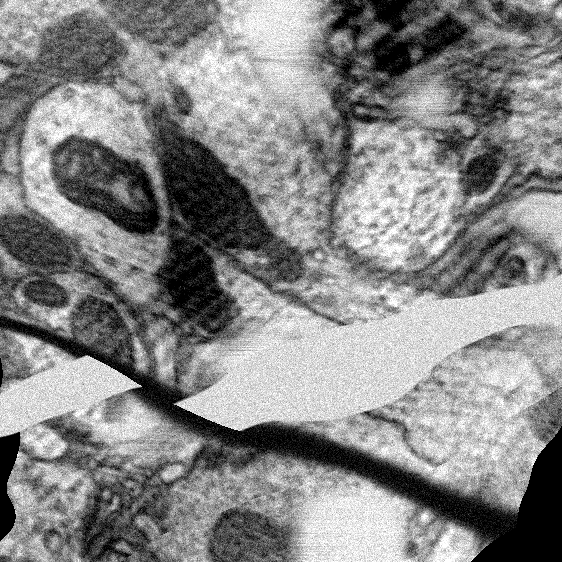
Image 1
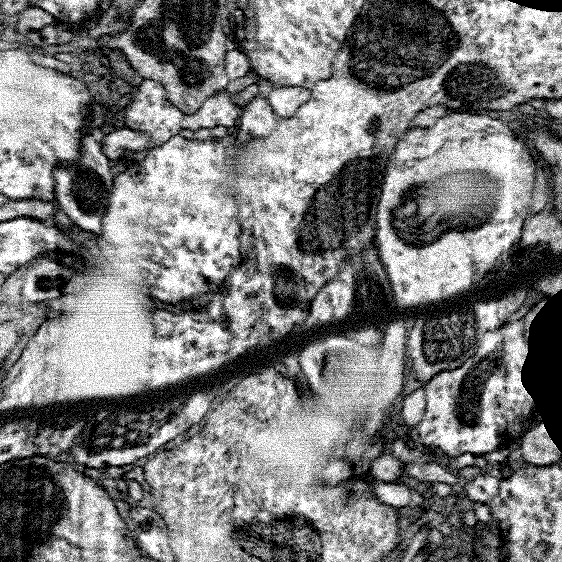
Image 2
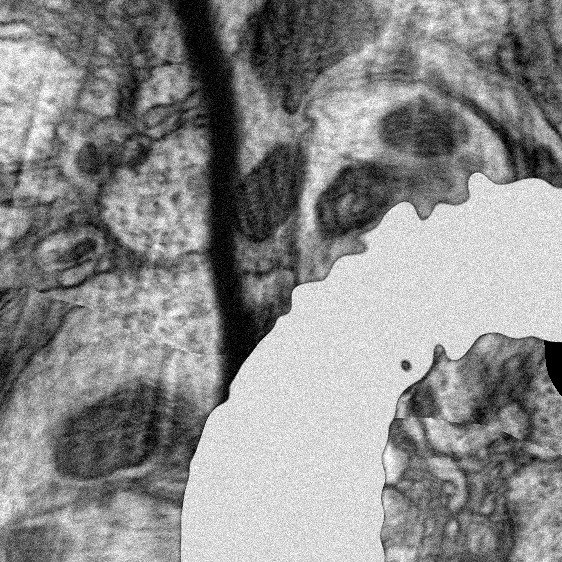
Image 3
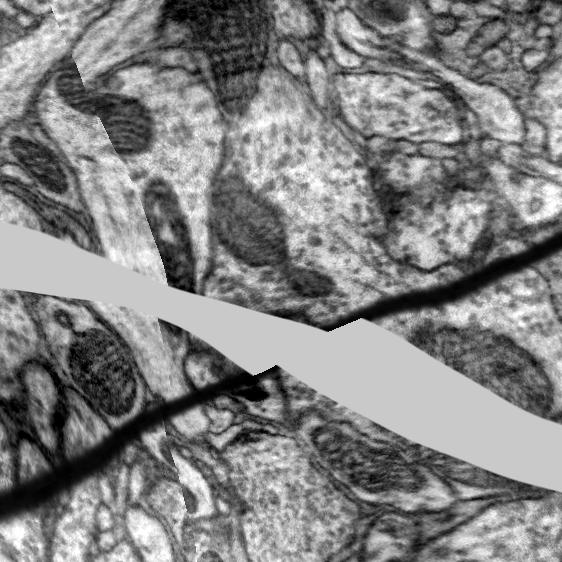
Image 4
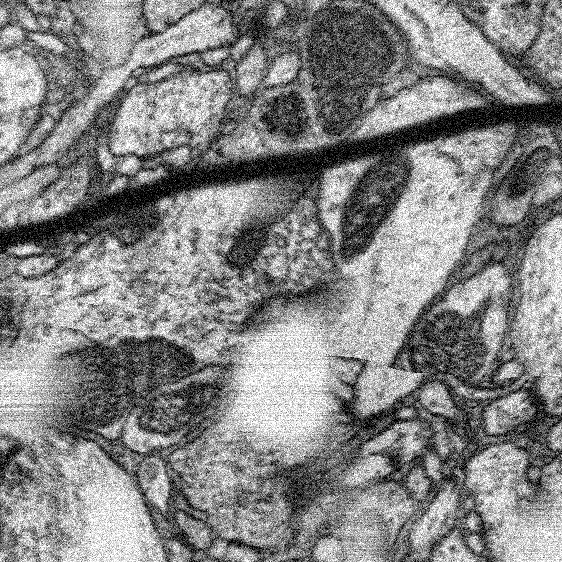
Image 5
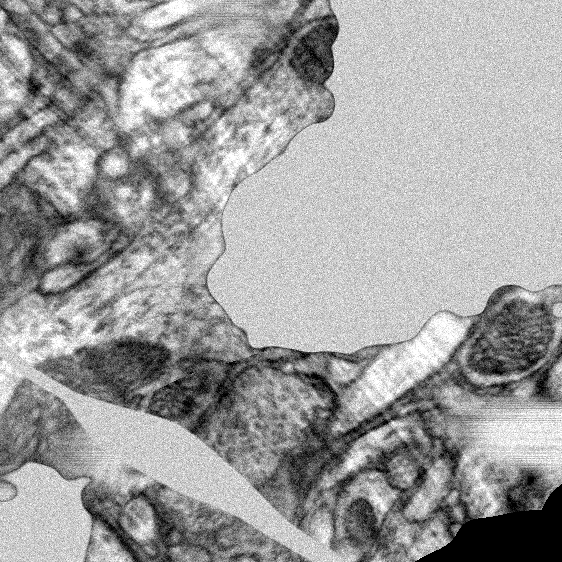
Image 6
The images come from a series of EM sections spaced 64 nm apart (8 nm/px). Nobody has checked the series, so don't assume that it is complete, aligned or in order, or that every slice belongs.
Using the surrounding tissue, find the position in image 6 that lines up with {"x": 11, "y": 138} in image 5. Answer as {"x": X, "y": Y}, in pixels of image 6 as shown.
{"x": 12, "y": 104}

